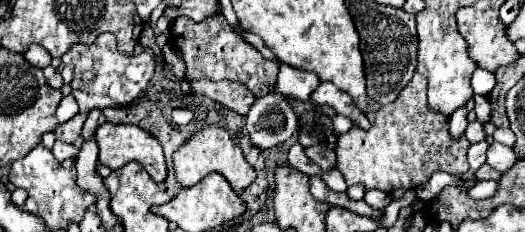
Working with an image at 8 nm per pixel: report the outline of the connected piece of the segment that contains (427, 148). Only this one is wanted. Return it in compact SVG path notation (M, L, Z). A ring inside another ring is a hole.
M415 72L415 76L411 78L411 84L407 84L407 88L403 88L403 92L399 92L395 102L379 108L375 124L369 130L361 130L361 128L353 126L349 132L341 134L337 138L335 152L337 152L337 170L345 176L347 186L361 184L365 190L377 188L377 190L391 194L393 190L399 190L399 188L413 190L413 188L425 184L429 180L429 176L437 170L445 170L447 174L453 174L453 176L465 174L469 170L467 156L465 156L467 148L469 148L469 140L465 136L461 136L459 140L453 140L447 130L447 118L441 112L429 110L427 78L421 76L419 72Z

